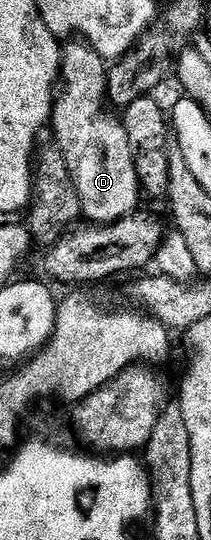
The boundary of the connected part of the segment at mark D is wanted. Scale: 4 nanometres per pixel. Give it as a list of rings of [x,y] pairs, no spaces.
[[[69,43],[63,48],[51,132],[53,128],[53,136],[57,139],[54,140],[55,147],[63,154],[69,177],[79,194],[82,217],[95,224],[114,224],[116,220],[138,211],[142,177],[135,166],[124,123],[118,117],[116,120],[112,116],[114,113],[107,107],[107,61],[87,43]]]

